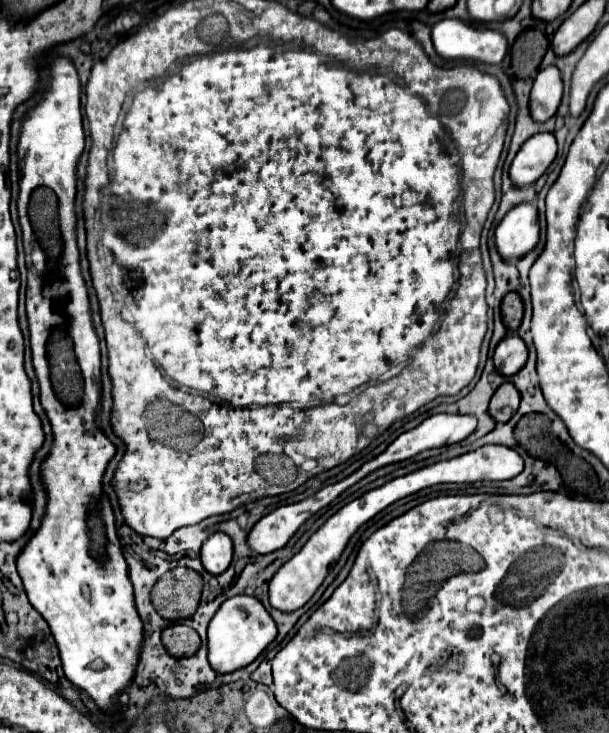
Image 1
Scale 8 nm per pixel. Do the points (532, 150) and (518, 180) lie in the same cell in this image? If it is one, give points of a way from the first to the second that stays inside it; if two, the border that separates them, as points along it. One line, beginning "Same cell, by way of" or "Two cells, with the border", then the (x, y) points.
Same cell, by way of (517, 170)

